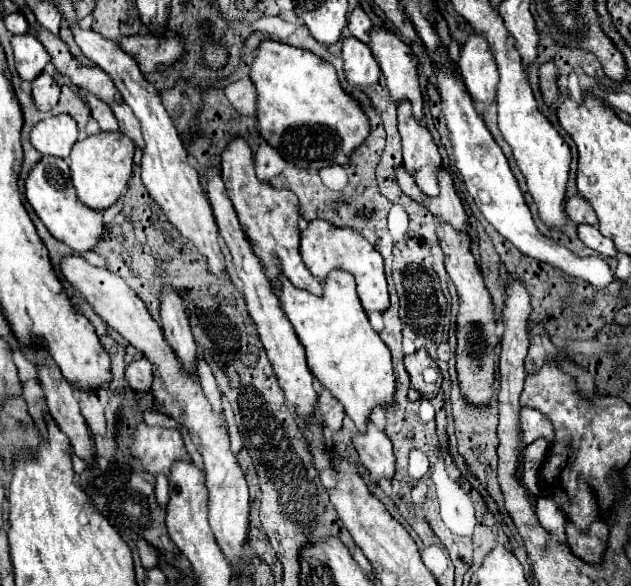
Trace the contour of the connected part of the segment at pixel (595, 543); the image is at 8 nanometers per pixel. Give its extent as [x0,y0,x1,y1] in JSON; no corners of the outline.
[566,521,608,563]

